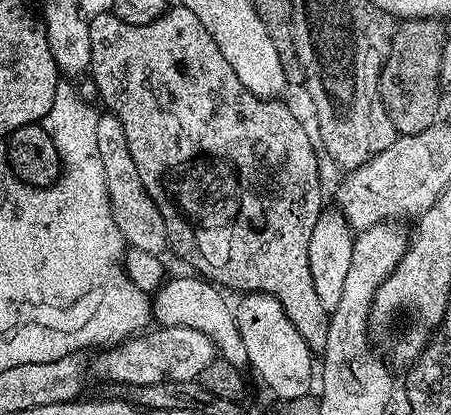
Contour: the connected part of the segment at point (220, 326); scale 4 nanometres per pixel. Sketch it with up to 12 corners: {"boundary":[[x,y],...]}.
{"boundary":[[165,280],[161,327],[204,333],[233,368],[249,366],[233,306],[213,282]]}

